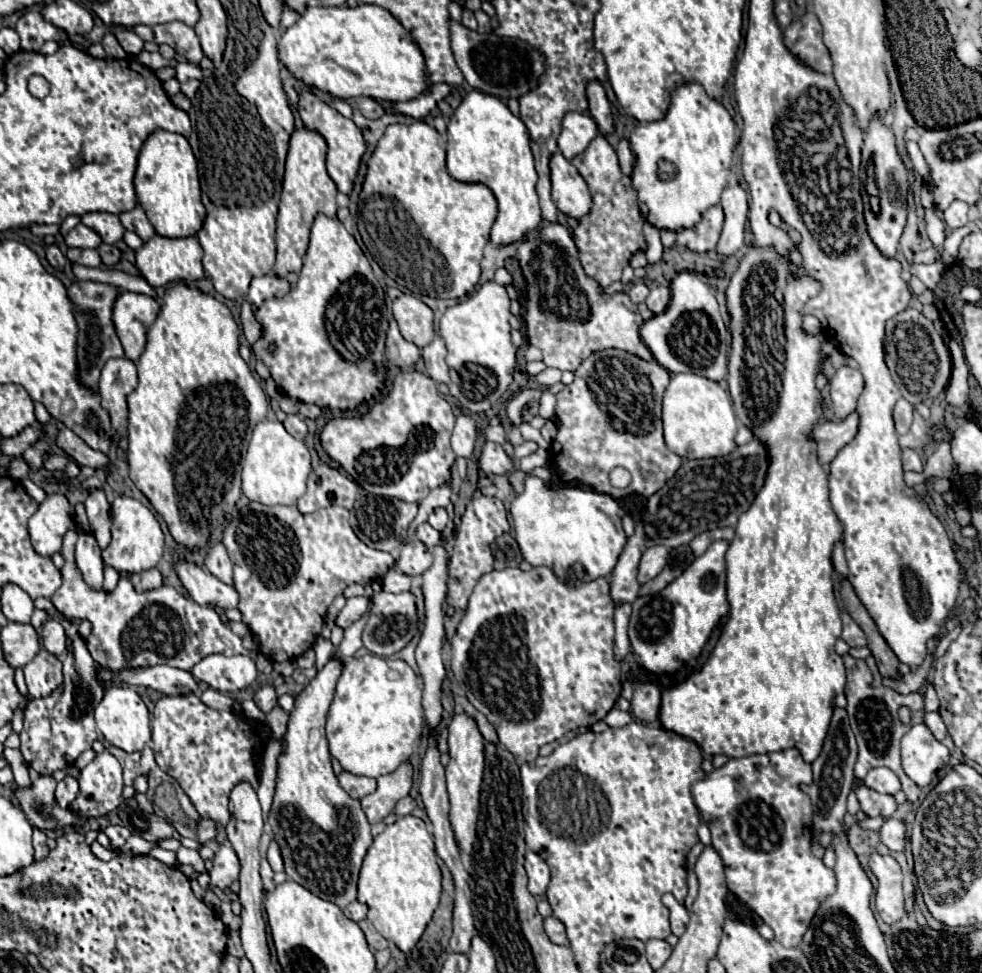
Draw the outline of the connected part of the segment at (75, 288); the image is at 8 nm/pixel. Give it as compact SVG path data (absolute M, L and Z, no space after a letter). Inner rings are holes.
M75 281L67 291L69 291L69 299L73 301L73 313L75 313L77 327L79 327L79 337L77 337L79 379L81 379L81 383L97 389L99 373L101 373L105 361L111 357L123 357L123 347L119 343L119 337L117 337L117 333L113 329L113 321L111 321L113 301L119 291L111 285L95 283L95 281Z

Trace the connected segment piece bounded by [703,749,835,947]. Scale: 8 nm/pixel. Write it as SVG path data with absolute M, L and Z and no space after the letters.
M787 749L787 751L779 751L779 753L767 753L767 755L751 755L751 757L743 757L743 759L731 759L727 765L723 765L721 769L715 769L713 771L713 777L721 777L721 775L729 775L733 781L735 781L735 787L737 787L737 807L733 807L727 815L723 817L713 817L713 815L707 815L703 813L703 821L707 823L709 831L711 831L711 837L713 837L713 847L717 849L717 853L721 855L723 859L723 865L725 865L725 875L727 875L727 887L731 893L735 893L747 907L751 907L773 931L775 931L775 939L785 945L785 947L797 947L819 907L819 903L829 897L833 891L835 891L835 875L833 875L833 869L827 869L823 865L821 859L817 859L815 855L811 855L811 801L809 797L801 791L801 785L809 785L813 783L813 777L811 777L811 765L807 765L801 757L801 753L797 749Z

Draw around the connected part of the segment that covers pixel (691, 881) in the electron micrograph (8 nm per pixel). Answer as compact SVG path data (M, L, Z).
M693 871L687 873L687 885L689 885L689 893L685 897L685 907L689 909L693 905L693 901L695 901L695 897L697 897L697 877L695 877Z

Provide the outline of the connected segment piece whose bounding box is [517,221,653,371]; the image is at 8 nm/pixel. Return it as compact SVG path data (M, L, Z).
M557 221L557 223L547 223L547 225L541 225L539 229L535 229L533 233L529 233L529 235L519 243L517 259L519 259L519 265L521 265L521 273L523 273L525 281L527 281L527 303L525 303L527 339L529 339L531 345L535 345L535 347L541 349L541 353L543 353L543 363L545 363L547 367L555 367L555 369L561 369L561 371L575 371L575 369L581 365L581 361L589 357L589 353L593 353L595 349L601 351L601 349L609 349L609 347L625 349L625 351L629 351L629 353L633 353L633 355L637 355L637 357L643 357L643 359L647 359L647 361L653 359L651 351L647 349L647 345L645 345L645 343L641 341L641 337L639 337L639 329L641 329L641 325L643 325L643 317L639 315L637 305L629 299L629 295L627 295L625 291L621 291L621 293L613 293L613 295L605 293L603 287L601 287L599 283L595 283L595 279L591 279L591 277L583 271L583 265L579 263L579 251L577 251L577 245L575 245L575 241L573 241L573 235L571 235L571 231L569 231L563 223L559 223L559 221Z

